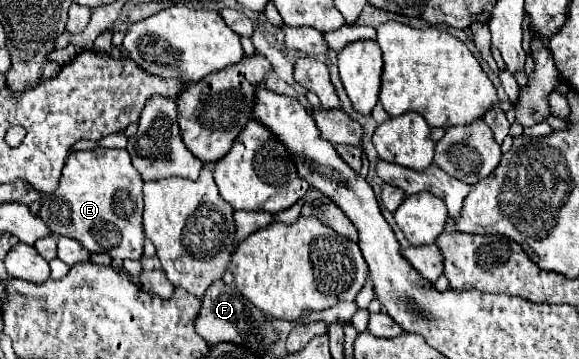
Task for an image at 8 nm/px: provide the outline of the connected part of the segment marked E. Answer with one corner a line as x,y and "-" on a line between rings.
103,149
71,151
61,173
61,183
51,197
41,203
39,217
49,225
55,235
65,235
79,241
91,253
107,253
115,261
139,259
143,255
143,179
131,163
127,149

